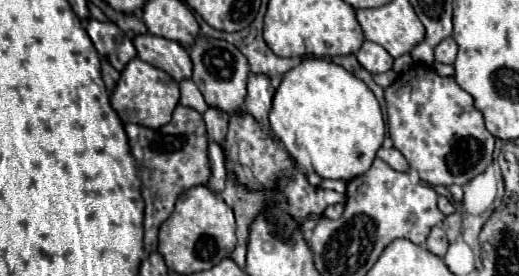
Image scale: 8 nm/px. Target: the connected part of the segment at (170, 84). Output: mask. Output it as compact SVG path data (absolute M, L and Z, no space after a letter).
M133 58L127 62L127 66L121 72L119 82L115 84L115 90L111 94L111 106L119 114L119 118L127 124L141 124L147 128L161 128L167 122L171 122L171 114L179 102L179 84L163 70Z

